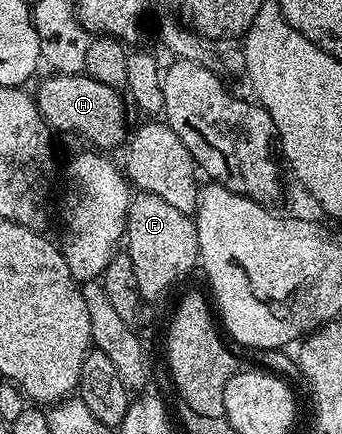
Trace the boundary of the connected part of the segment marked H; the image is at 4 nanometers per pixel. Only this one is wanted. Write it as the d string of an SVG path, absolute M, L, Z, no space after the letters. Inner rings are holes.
M51 74L48 77L48 80L40 82L39 92L34 93L35 105L39 107L48 128L56 133L76 132L81 139L88 140L91 143L88 145L99 150L115 148L119 143L120 147L128 139L128 105L121 95L120 89L105 86L105 82L97 82L86 74L78 76ZM122 99L125 105L123 105Z

